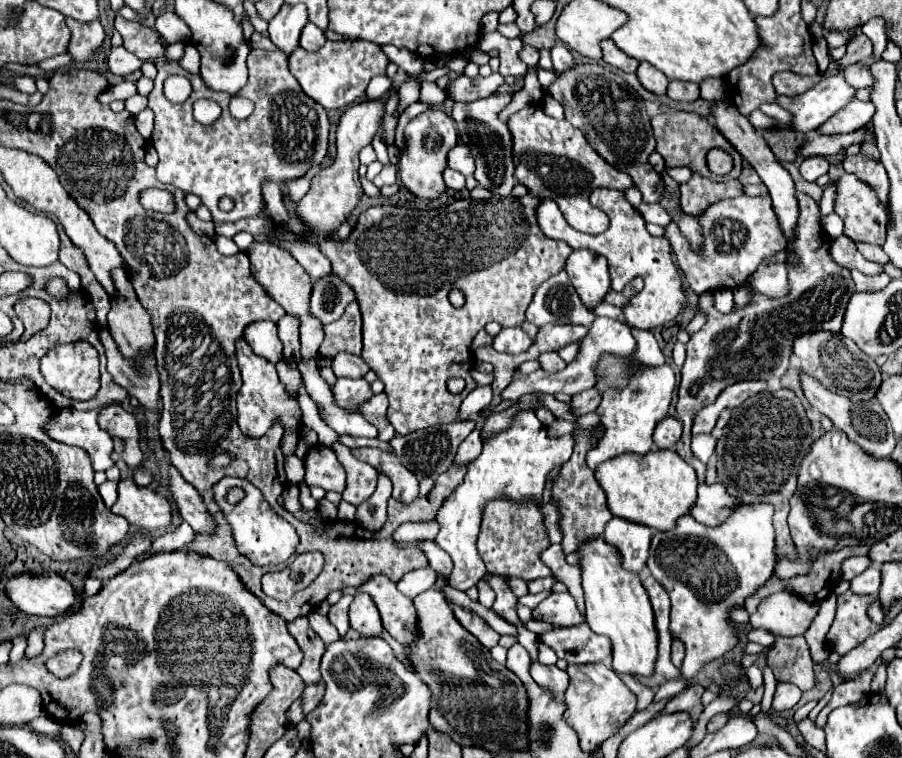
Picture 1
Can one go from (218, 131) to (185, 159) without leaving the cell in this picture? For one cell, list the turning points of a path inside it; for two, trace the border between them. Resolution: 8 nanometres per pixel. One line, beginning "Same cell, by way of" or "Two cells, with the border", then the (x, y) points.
Same cell, by way of (194, 150), (186, 153)

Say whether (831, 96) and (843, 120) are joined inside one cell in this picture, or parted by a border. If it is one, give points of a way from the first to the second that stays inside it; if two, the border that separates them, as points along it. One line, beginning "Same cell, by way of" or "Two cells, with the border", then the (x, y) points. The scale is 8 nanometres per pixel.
Two cells, with the border (814, 133), (817, 128), (822, 126), (822, 123), (828, 122), (828, 119), (831, 119), (838, 111), (843, 110), (844, 107), (847, 107), (855, 99)

